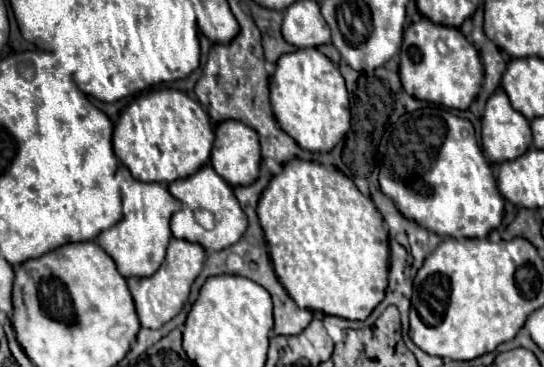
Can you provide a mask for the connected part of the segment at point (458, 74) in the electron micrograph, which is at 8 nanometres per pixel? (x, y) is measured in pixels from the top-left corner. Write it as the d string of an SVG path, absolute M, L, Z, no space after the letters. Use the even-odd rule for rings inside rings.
M421 18L405 30L399 74L407 94L447 108L467 110L483 82L483 64L479 60L479 52L459 28L433 24L431 20ZM439 44L443 44L443 50Z

